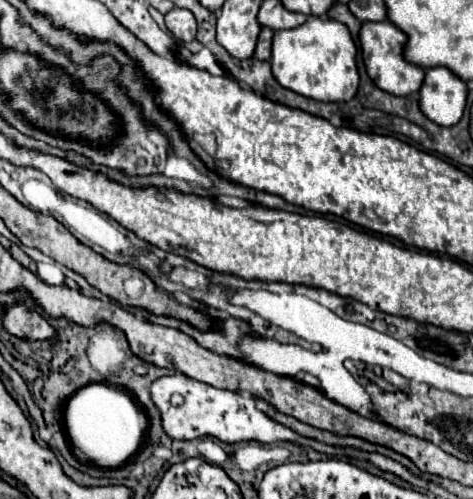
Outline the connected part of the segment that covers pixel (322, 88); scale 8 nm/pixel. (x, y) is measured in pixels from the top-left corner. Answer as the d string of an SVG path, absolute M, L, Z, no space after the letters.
M323 16L307 20L297 28L275 32L271 66L275 80L295 94L319 102L349 102L359 86L355 56L357 46L347 26Z

